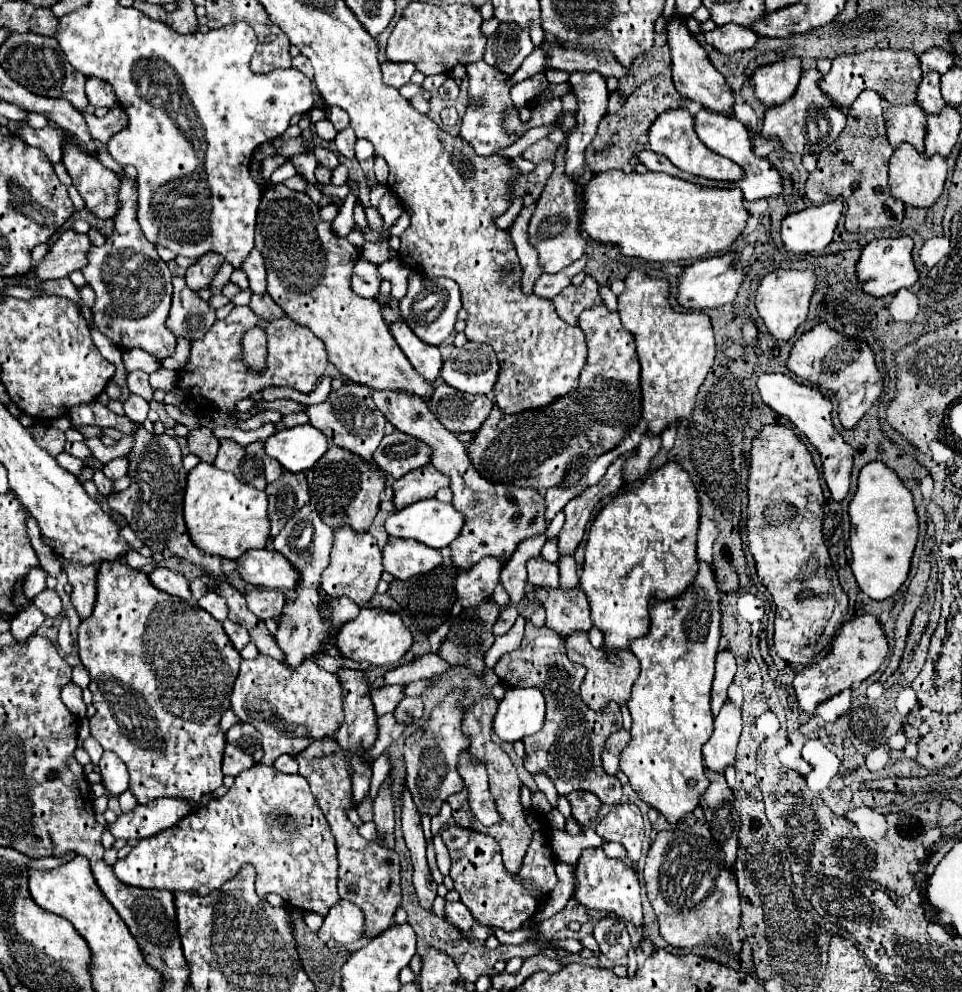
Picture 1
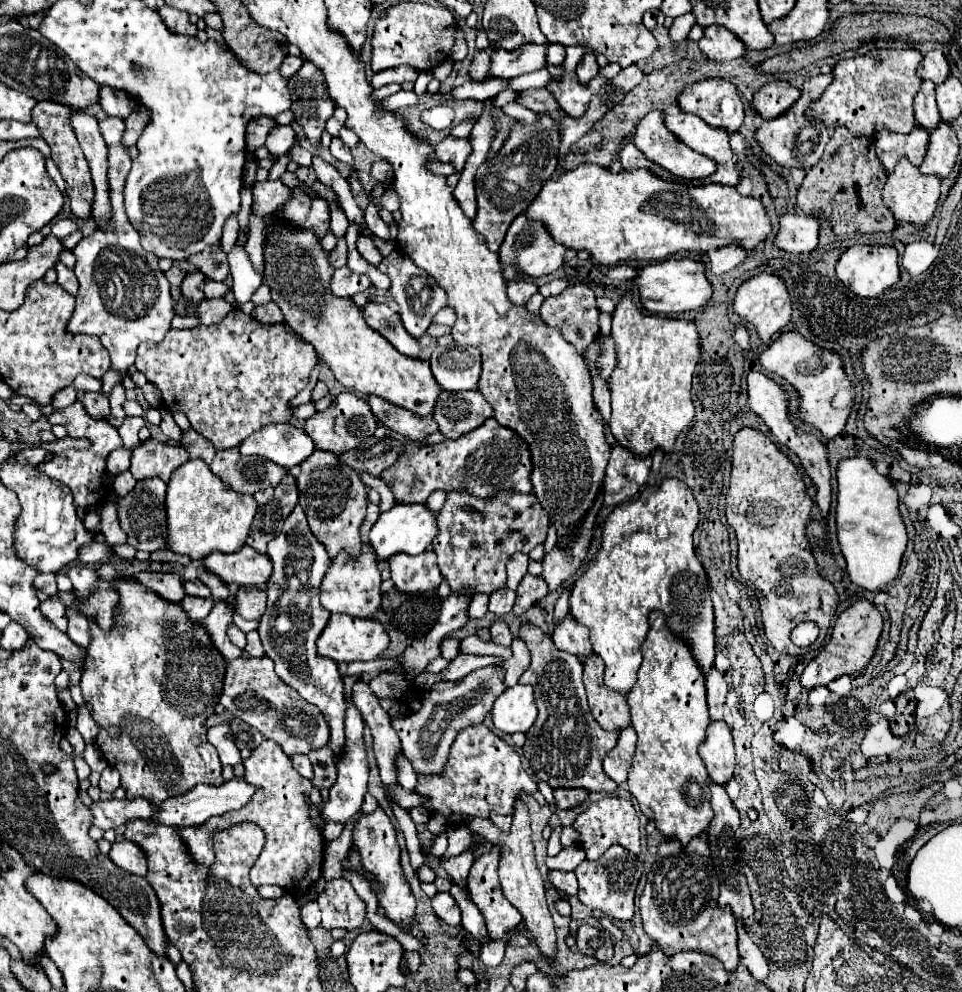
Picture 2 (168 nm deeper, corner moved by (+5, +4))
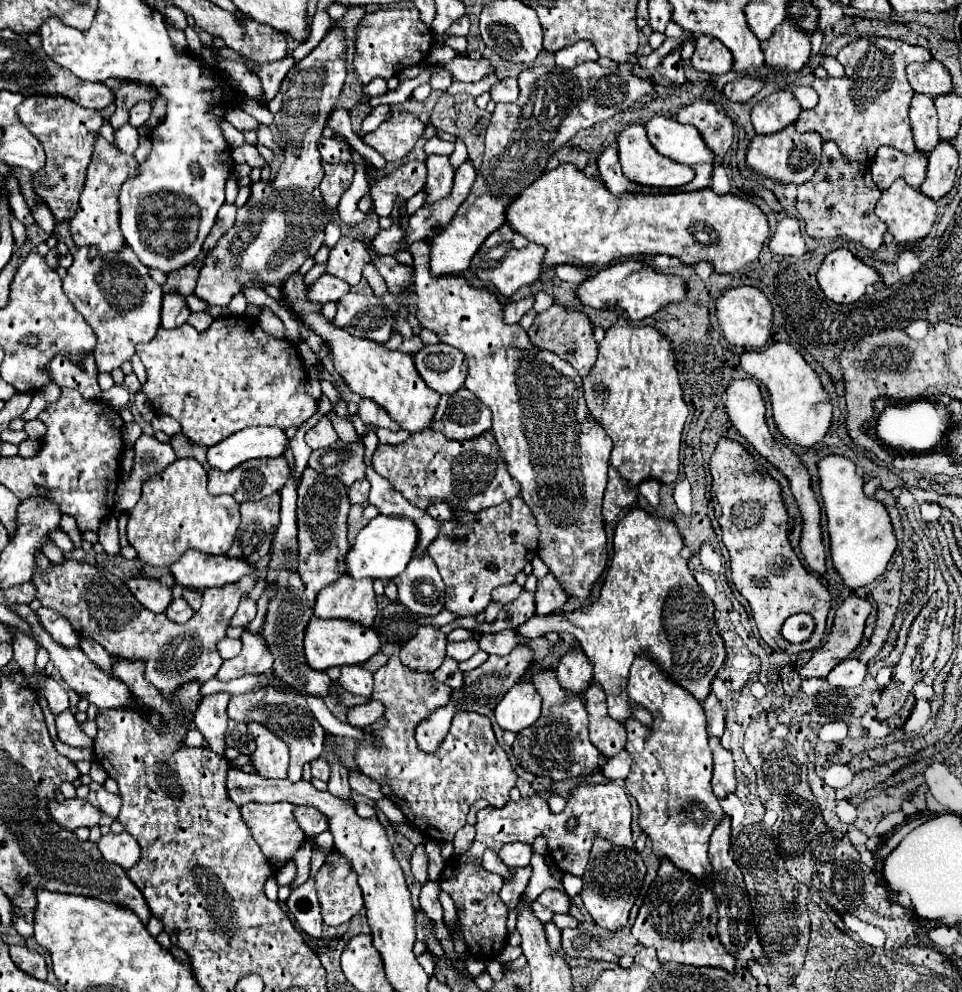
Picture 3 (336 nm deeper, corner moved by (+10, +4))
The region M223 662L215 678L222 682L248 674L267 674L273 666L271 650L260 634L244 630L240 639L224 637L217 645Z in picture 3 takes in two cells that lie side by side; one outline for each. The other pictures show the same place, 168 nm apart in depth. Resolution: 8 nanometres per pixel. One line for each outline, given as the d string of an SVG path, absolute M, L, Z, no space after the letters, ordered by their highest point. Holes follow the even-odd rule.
M244 630L241 637L242 650L237 657L223 660L215 678L222 682L245 677L248 674L267 674L273 666L271 650L260 634Z
M226 636L218 642L217 648L220 652L220 657L222 657L223 660L237 657L242 650L241 638L232 639L231 637Z

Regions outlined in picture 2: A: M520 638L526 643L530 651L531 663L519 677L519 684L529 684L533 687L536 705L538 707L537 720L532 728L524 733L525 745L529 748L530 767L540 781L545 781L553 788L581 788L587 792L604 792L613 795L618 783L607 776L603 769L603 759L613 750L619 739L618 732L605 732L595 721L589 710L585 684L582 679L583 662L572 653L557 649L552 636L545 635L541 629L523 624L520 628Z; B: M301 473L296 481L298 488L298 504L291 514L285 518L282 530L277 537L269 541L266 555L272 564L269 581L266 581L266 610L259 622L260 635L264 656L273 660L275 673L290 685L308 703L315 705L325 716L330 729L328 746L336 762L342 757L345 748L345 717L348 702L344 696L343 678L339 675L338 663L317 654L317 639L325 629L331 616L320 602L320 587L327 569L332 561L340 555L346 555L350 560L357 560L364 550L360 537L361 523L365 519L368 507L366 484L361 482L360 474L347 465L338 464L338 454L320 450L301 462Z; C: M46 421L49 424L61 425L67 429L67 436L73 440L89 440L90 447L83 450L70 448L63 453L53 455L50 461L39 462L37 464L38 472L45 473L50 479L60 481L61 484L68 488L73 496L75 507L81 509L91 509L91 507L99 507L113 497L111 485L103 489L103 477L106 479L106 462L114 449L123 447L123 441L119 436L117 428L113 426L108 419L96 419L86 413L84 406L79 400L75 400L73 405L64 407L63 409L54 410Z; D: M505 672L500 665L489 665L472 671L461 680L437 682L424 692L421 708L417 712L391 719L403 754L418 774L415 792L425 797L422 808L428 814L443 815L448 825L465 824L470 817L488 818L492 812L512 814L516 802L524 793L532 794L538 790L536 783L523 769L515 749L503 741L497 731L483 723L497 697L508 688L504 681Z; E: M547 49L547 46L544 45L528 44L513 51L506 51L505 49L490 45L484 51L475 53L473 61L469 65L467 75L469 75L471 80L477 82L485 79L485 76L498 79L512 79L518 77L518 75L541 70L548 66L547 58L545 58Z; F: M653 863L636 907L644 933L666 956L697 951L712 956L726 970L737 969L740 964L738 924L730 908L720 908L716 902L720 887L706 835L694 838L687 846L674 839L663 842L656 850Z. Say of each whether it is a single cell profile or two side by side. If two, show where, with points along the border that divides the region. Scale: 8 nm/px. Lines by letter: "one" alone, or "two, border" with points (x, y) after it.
A: one
B: two, border (297, 504), (303, 510), (308, 528), (324, 547), (325, 554), (331, 562)
C: one
D: two, border (482, 723), (465, 726), (456, 735), (440, 772), (418, 774)
E: two, border (496, 48), (490, 55), (490, 65), (486, 75)
F: one

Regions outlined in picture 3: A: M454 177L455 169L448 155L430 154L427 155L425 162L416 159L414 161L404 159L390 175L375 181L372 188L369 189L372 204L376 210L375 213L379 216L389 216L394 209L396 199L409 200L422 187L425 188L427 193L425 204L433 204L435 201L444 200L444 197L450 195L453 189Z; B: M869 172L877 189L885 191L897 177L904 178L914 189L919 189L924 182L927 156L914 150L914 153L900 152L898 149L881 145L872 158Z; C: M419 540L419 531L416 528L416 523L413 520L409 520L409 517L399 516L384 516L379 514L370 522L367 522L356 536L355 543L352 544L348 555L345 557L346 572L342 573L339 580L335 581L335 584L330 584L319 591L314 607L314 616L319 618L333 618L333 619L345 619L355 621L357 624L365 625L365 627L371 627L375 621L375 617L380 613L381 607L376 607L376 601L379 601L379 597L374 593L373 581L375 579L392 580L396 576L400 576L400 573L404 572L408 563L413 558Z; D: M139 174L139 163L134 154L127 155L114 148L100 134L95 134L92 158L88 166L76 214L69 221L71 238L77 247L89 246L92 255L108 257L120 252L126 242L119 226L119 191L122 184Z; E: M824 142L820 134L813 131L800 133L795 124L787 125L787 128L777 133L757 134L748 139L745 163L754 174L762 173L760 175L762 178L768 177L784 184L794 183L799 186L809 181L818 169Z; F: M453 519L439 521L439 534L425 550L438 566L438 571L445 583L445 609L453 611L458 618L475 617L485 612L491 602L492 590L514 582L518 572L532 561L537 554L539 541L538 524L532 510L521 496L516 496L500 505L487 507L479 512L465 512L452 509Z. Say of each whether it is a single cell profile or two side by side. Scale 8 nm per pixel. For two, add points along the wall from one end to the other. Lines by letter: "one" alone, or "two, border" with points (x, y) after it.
A: two, border (425, 161), (427, 175), (424, 178), (423, 186)
B: one
C: two, border (346, 572), (355, 579), (367, 576), (371, 580)
D: one
E: one
F: one

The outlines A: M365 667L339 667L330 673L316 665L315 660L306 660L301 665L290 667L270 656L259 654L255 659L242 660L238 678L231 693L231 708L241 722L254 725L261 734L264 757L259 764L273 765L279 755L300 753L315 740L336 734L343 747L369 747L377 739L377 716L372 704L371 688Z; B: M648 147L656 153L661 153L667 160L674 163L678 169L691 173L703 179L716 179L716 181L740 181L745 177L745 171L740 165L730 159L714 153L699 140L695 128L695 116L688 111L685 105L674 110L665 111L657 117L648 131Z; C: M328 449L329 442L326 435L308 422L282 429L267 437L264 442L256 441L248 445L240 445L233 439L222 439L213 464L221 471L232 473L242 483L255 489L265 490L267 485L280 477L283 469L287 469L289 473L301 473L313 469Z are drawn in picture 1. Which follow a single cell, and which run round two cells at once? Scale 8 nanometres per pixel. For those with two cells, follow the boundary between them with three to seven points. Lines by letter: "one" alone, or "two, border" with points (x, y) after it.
A: two, border (335, 673), (342, 699), (342, 722), (336, 733)
B: one
C: two, border (263, 442), (263, 451), (273, 457), (283, 468)

